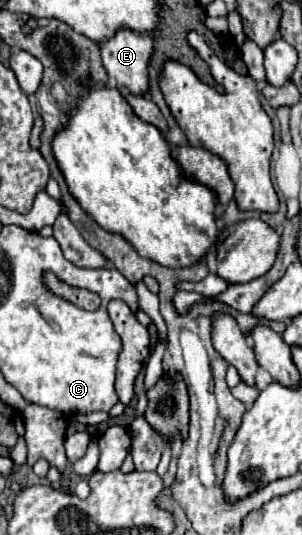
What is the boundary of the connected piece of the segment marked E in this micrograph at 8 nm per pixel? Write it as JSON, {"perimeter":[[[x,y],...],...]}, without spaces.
{"perimeter":[[[120,30],[114,38],[100,44],[104,68],[118,88],[130,94],[148,94],[148,64],[152,58],[152,40],[132,30]]]}

